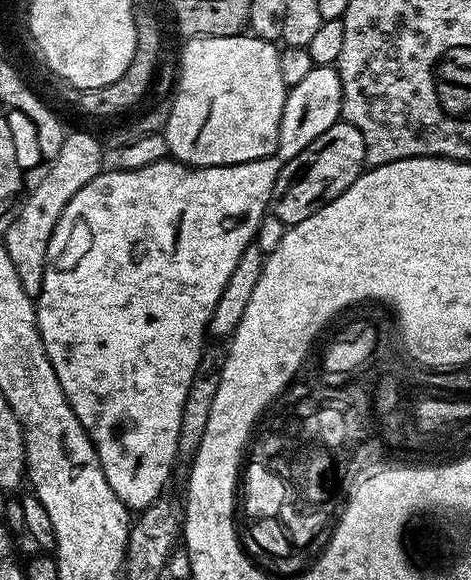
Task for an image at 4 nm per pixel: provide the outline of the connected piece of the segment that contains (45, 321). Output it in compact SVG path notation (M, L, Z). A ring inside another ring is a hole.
M317 65L301 83L290 86L287 90L285 107L281 115L279 128L279 145L267 157L256 161L246 161L236 165L218 165L217 167L196 167L185 165L174 159L164 159L157 163L149 163L149 167L140 169L108 168L97 174L65 207L53 235L49 239L49 251L45 263L45 279L37 298L35 314L39 324L39 334L43 340L45 351L49 355L49 363L61 383L61 391L65 391L65 399L73 407L73 415L85 427L89 439L95 445L101 467L105 471L105 479L109 479L109 487L127 505L128 510L142 511L148 509L152 503L164 496L167 480L171 477L171 468L176 468L178 455L178 432L181 428L181 415L185 406L185 397L189 392L189 385L197 371L199 360L205 350L203 336L208 336L208 325L213 315L217 301L233 274L237 261L256 240L256 233L262 219L269 213L273 187L277 183L277 175L289 159L301 155L317 135L325 135L329 127L333 127L340 120L343 112L343 96L341 95L341 79L338 68L330 65Z

